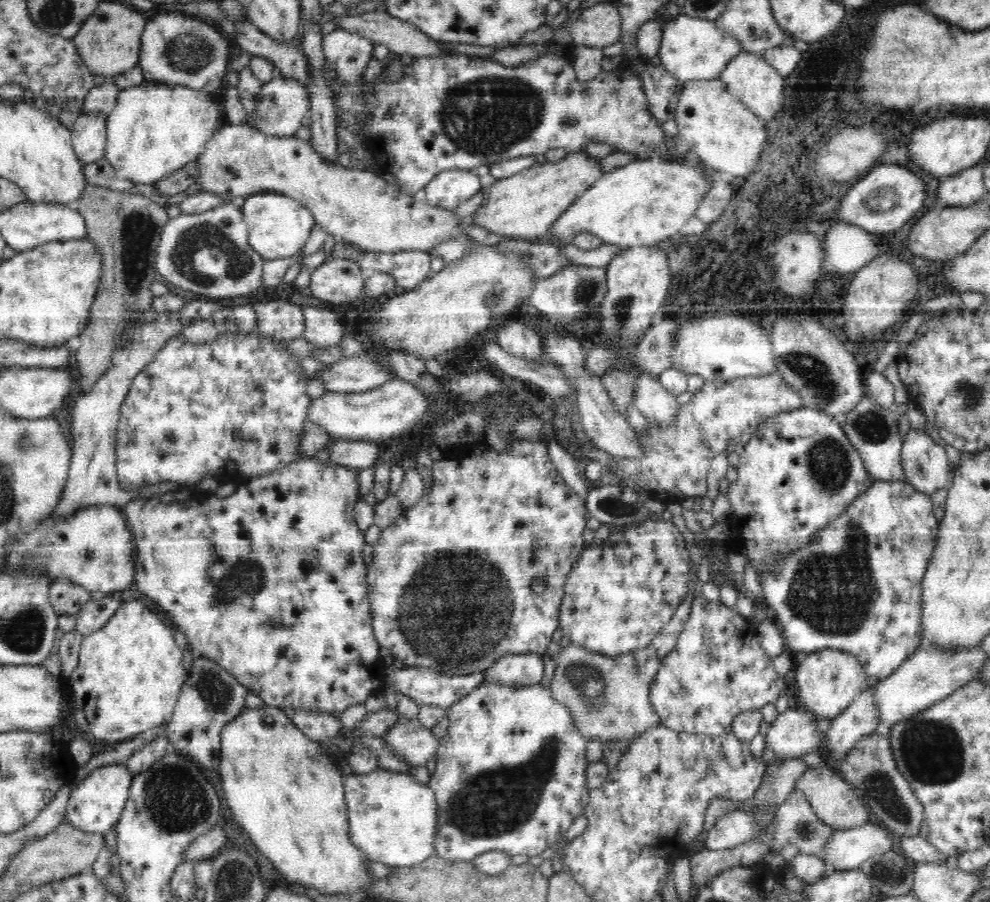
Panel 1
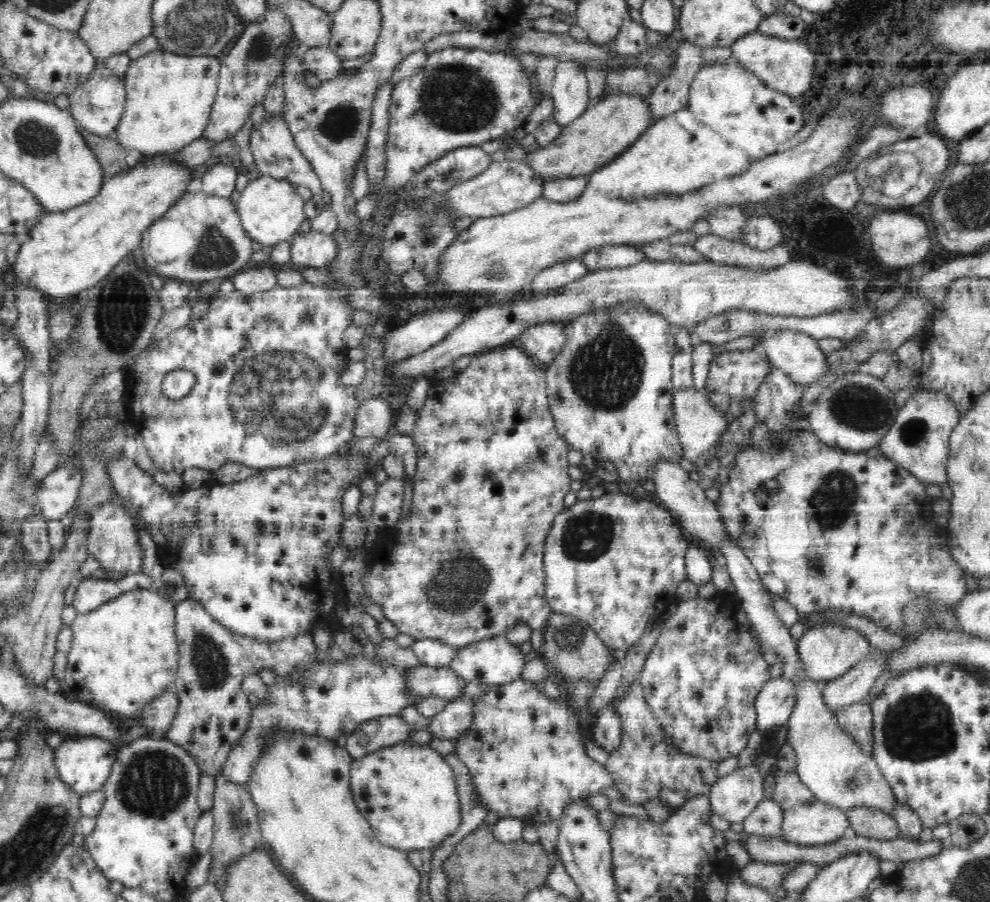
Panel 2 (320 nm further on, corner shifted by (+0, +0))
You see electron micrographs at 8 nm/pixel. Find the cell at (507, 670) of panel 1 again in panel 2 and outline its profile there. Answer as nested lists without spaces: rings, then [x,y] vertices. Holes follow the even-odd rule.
[[[498,635],[475,643],[468,643],[467,647],[457,650],[449,667],[462,678],[462,681],[477,680],[490,686],[512,682],[519,678],[526,660],[520,653],[520,645],[511,643],[505,635]]]

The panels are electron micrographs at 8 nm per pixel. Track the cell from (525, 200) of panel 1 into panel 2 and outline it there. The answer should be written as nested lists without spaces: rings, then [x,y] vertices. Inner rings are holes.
[[[610,93],[563,127],[552,144],[528,154],[528,165],[544,182],[558,177],[592,174],[634,144],[651,124],[652,109],[648,105],[648,98],[636,93]]]

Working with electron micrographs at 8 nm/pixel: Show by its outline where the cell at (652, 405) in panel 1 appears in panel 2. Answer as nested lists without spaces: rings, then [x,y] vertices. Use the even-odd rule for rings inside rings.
[[[694,388],[674,390],[673,396],[674,424],[683,448],[683,456],[694,462],[698,456],[708,452],[732,426],[728,418],[711,404],[704,390]]]

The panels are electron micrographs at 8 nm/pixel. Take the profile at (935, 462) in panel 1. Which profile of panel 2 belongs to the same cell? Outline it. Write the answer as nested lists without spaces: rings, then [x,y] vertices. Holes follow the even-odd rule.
[[[918,390],[897,412],[895,421],[879,444],[880,449],[886,457],[894,459],[919,481],[940,485],[947,482],[949,438],[960,420],[956,405],[946,394]]]

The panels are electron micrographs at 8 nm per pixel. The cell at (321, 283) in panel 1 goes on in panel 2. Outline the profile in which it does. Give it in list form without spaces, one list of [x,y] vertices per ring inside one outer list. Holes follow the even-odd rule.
[[[310,229],[305,233],[296,233],[290,238],[290,253],[292,256],[291,266],[294,268],[306,268],[312,266],[313,268],[325,269],[328,264],[332,264],[338,256],[338,246],[336,239],[326,233],[320,233]]]

